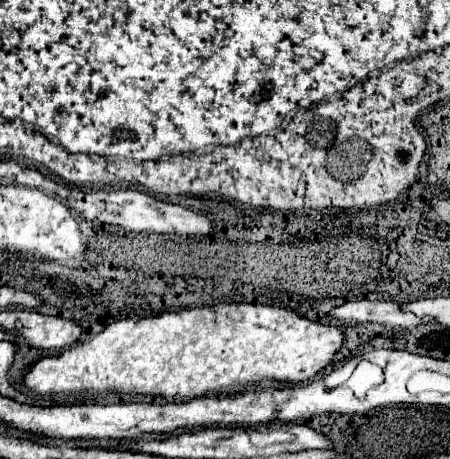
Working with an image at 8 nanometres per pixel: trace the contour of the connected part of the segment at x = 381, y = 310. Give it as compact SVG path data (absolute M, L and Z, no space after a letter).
M369 300L347 302L343 306L337 306L327 314L327 318L345 324L377 322L383 326L399 326L399 328L409 328L409 326L429 322L429 318L417 318L413 314L403 312L395 302L369 302Z

